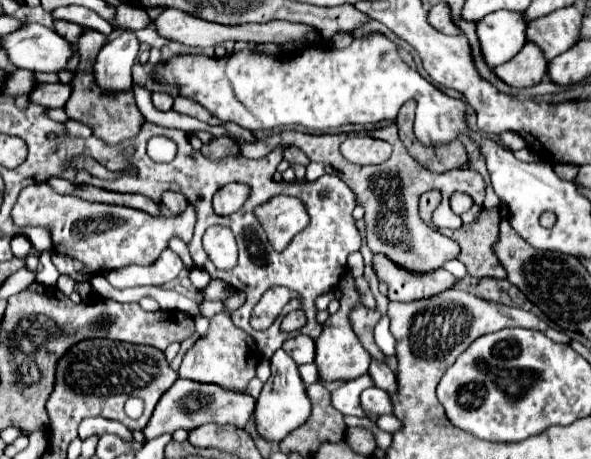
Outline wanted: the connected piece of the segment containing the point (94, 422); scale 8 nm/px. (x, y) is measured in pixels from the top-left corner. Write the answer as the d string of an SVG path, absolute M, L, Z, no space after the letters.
M89 417L89 419L83 419L79 425L79 439L87 439L91 435L105 435L105 433L113 433L123 441L133 443L133 433L117 421L109 421L105 417Z

